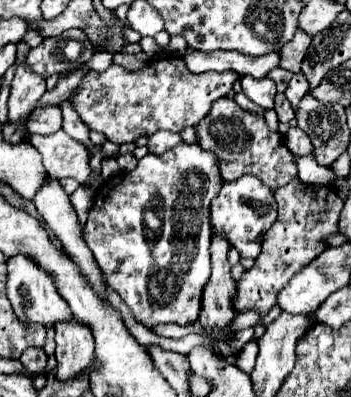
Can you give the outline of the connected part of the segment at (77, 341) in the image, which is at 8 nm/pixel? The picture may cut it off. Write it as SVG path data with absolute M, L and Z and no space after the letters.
M79 322L59 324L55 328L57 336L57 350L55 360L57 366L53 368L55 380L71 380L77 378L93 364L93 336L89 328L83 328Z

